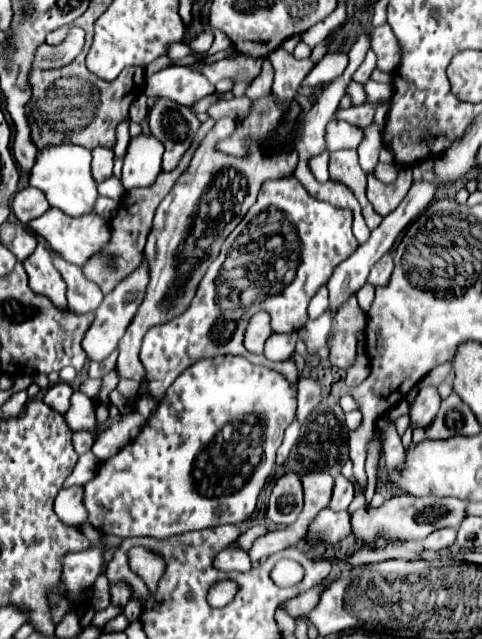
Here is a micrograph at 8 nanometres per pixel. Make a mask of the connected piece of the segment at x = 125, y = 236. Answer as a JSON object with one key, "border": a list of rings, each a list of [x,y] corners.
{"border":[[[209,118],[206,122],[202,122],[194,138],[192,138],[188,152],[186,152],[184,158],[180,160],[178,168],[174,168],[172,172],[162,172],[162,174],[158,176],[156,184],[152,184],[150,188],[132,190],[132,192],[126,196],[126,200],[122,202],[124,206],[120,206],[120,208],[116,210],[116,214],[114,214],[114,218],[112,218],[112,222],[110,222],[110,226],[112,226],[112,240],[110,240],[110,244],[108,244],[98,256],[94,256],[94,260],[90,260],[90,264],[86,264],[86,268],[82,268],[84,274],[86,274],[86,278],[92,280],[92,282],[96,282],[104,294],[112,292],[112,288],[114,288],[118,282],[122,282],[130,272],[134,272],[134,270],[142,264],[142,258],[144,258],[142,252],[144,252],[146,238],[148,238],[148,234],[150,234],[152,218],[154,218],[154,212],[156,212],[158,204],[160,204],[160,202],[164,200],[164,196],[172,190],[172,186],[174,186],[176,180],[180,178],[180,174],[188,168],[194,150],[197,149],[201,140],[213,128],[214,124],[215,120],[212,118]]]}

